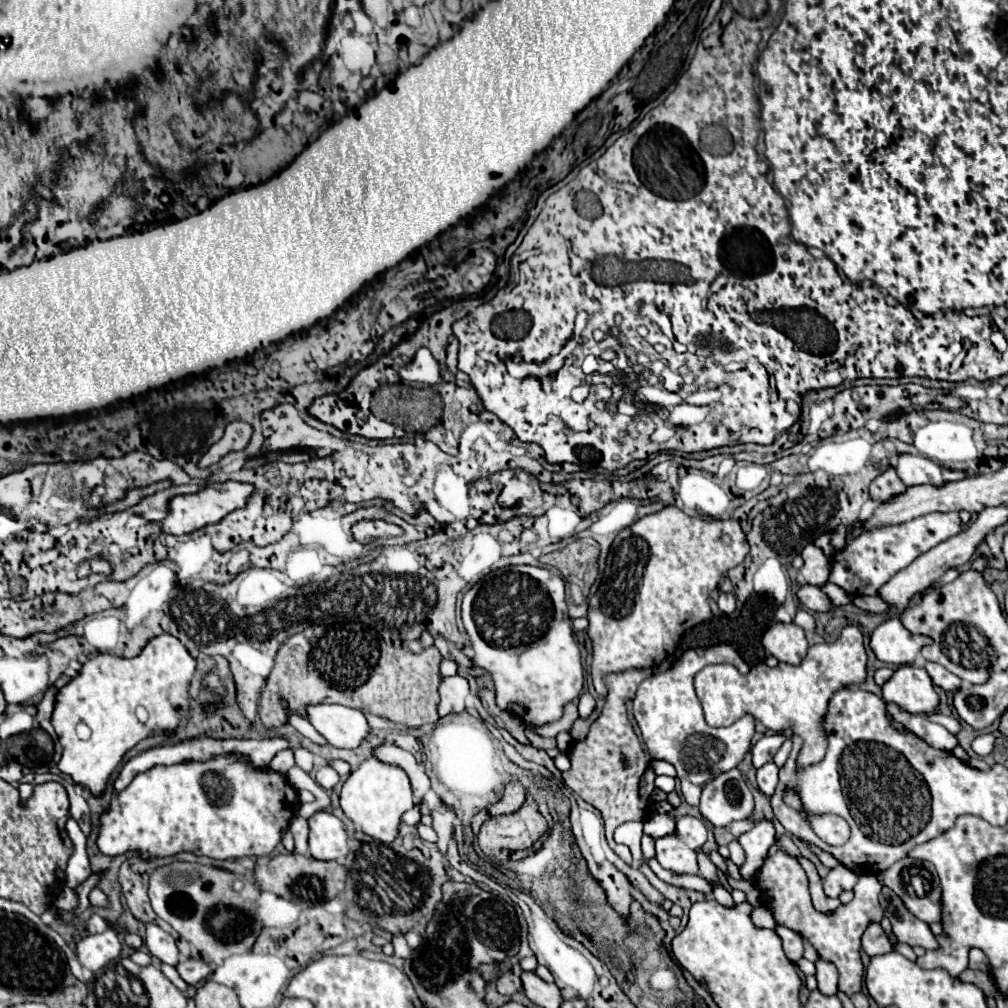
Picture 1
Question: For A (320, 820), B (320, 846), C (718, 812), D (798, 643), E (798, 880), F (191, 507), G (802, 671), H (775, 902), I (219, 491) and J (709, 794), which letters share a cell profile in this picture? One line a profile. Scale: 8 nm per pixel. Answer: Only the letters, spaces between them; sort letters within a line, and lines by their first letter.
A B
C J
D
E H
F I
G

